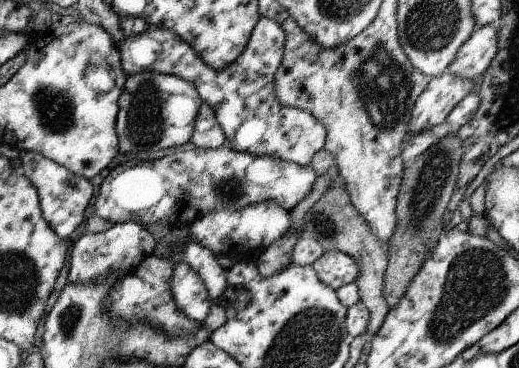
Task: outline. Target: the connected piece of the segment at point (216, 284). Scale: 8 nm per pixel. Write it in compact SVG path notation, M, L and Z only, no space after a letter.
M190 235L190 240L185 244L185 258L183 262L188 263L200 276L209 289L209 296L213 302L221 297L227 285L226 269L217 262L216 256L210 249L203 247Z

